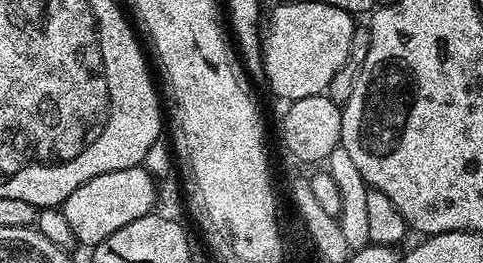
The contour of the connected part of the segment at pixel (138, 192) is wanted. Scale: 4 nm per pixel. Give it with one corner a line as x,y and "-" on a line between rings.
130,168
129,170
113,170
113,174
100,174
97,178
89,178
85,186
77,186
73,194
61,210
65,214
65,222
69,222
69,230
81,245
94,246
105,242
109,234
117,234
121,226
129,226
129,222
137,222
137,218
145,218
156,211
157,180
146,168

